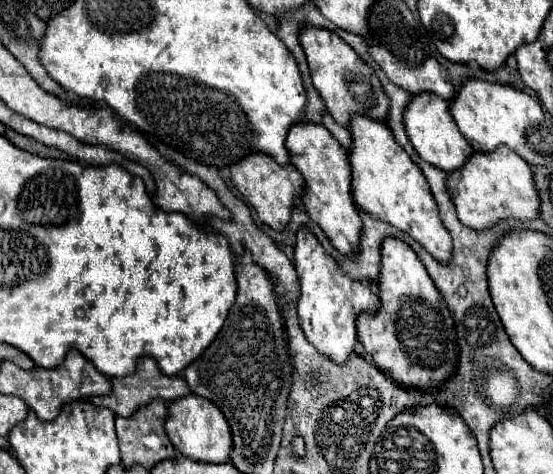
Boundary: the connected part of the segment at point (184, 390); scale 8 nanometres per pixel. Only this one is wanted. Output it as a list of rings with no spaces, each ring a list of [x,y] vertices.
[[[140,357],[138,359],[138,369],[134,375],[128,375],[128,377],[116,377],[112,379],[112,393],[110,395],[98,395],[98,397],[88,397],[90,403],[98,405],[98,407],[106,407],[110,411],[114,411],[116,415],[120,417],[132,417],[140,407],[148,405],[152,399],[164,399],[166,403],[172,403],[176,401],[178,397],[186,397],[190,395],[190,387],[188,383],[178,377],[178,375],[162,375],[162,371],[158,371],[158,363],[154,357]]]

